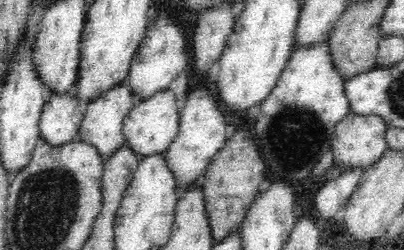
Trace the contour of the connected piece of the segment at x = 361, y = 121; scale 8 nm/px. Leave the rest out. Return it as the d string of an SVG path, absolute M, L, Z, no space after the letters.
M349 111L339 119L335 125L333 134L329 138L327 147L331 148L334 161L343 164L344 170L351 167L367 168L371 163L379 159L383 152L387 150L385 119L379 114L371 113L370 115L362 115Z

